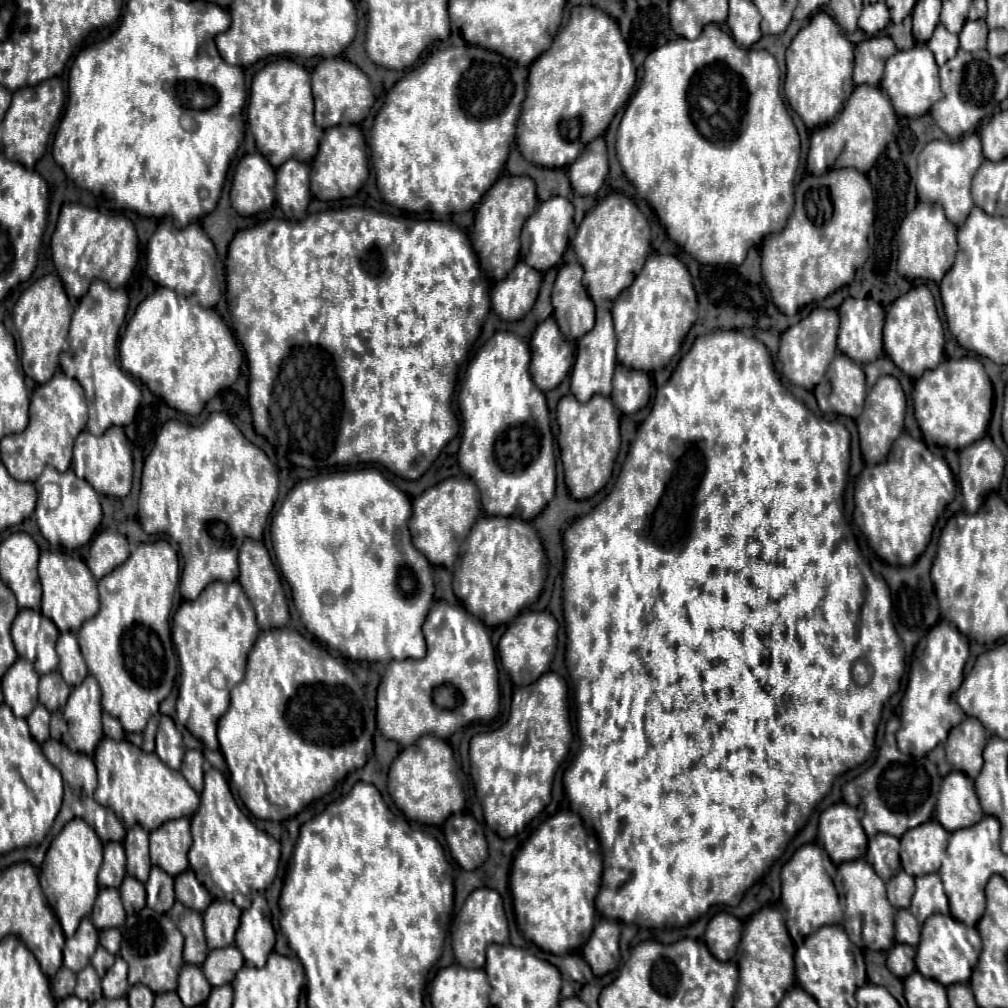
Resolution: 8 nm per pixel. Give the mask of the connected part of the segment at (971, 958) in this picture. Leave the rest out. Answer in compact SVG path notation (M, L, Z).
M932 915L922 925L920 945L916 949L916 967L924 977L930 977L942 985L968 983L974 965L978 963L982 941L975 927L968 927L950 915Z

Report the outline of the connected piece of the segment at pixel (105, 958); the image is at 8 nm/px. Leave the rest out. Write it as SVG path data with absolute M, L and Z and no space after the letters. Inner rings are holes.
M100 945L100 947L96 949L94 957L92 957L92 967L96 969L96 973L98 973L100 977L104 977L104 973L110 969L110 965L114 965L114 955L108 953L108 951Z

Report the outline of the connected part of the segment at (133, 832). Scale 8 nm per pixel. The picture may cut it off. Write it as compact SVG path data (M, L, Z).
M140 825L128 829L128 835L124 839L126 849L126 873L130 877L136 877L138 881L146 881L150 875L150 855L148 855L148 831Z

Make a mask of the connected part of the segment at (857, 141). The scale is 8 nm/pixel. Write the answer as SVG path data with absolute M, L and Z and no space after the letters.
M858 85L846 107L842 109L840 117L826 125L820 127L812 133L810 139L810 153L808 153L808 169L810 173L814 173L814 143L822 143L826 145L826 163L828 169L830 167L854 167L862 173L866 173L874 161L880 157L880 153L886 149L890 137L892 137L892 129L896 127L896 113L890 105L890 99L886 97L886 93L882 93L880 87L872 87L872 85Z

